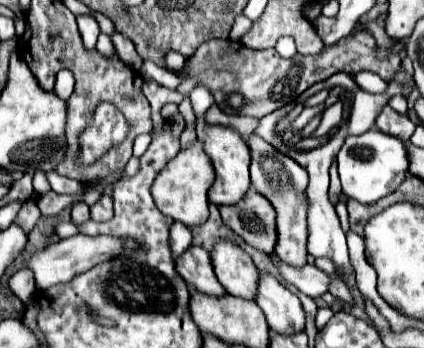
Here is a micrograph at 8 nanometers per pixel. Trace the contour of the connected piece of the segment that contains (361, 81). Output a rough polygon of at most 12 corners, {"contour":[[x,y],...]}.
{"contour":[[359,71],[353,81],[371,93],[387,89],[387,83],[371,71]]}

